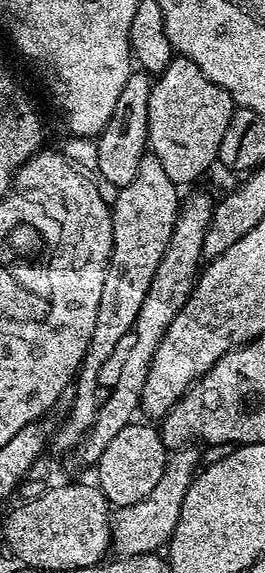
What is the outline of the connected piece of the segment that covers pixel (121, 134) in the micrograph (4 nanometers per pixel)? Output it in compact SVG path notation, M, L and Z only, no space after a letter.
M133 71L129 79L125 79L125 87L121 87L121 95L117 99L117 107L113 107L113 115L107 126L101 130L97 138L97 173L109 184L121 190L133 182L141 165L143 154L148 152L147 128L149 127L149 95L152 78L143 71Z

